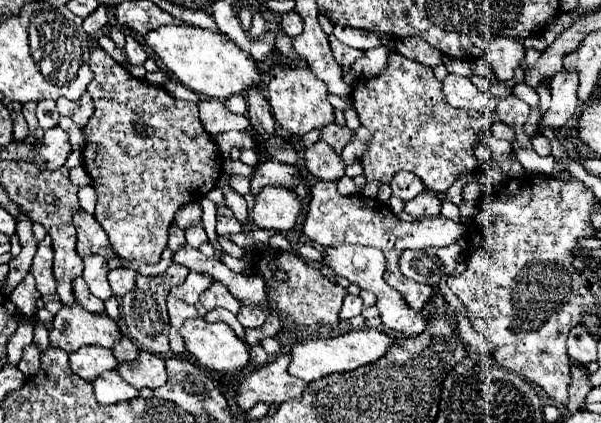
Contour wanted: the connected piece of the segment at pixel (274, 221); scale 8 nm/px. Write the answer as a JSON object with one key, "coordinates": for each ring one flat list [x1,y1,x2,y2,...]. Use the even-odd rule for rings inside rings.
{"coordinates":[[267,186,257,194,253,220,259,228,287,232,295,226,301,214,303,200,293,188]]}

